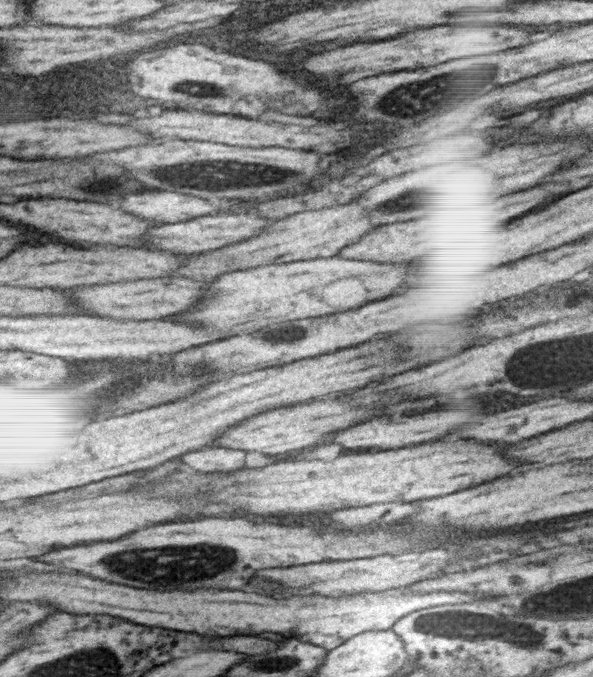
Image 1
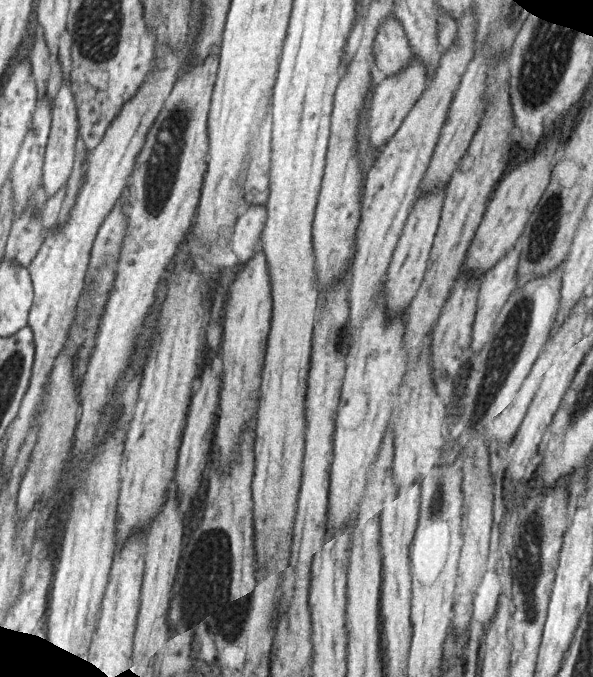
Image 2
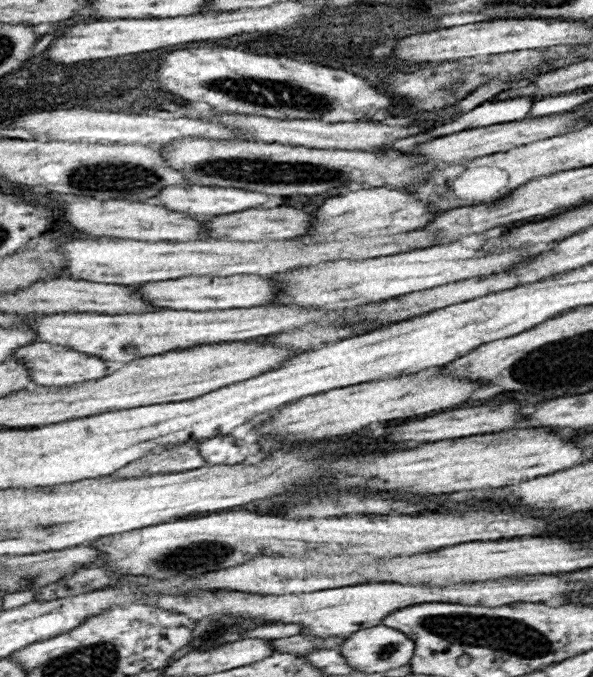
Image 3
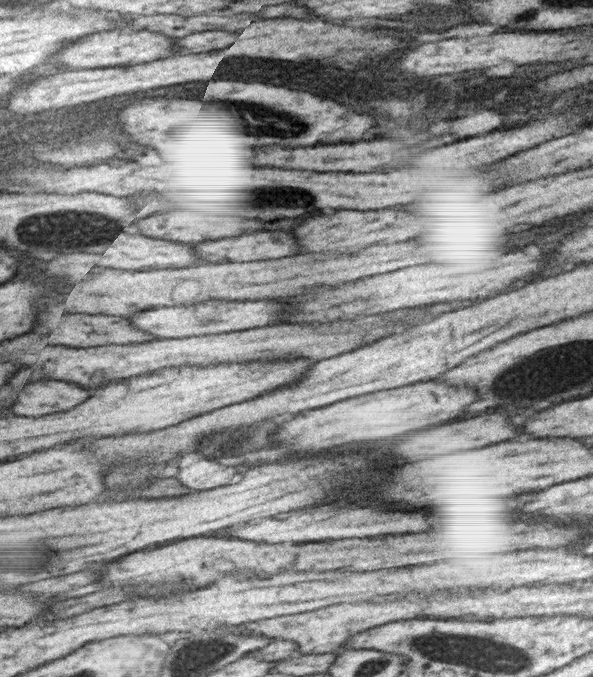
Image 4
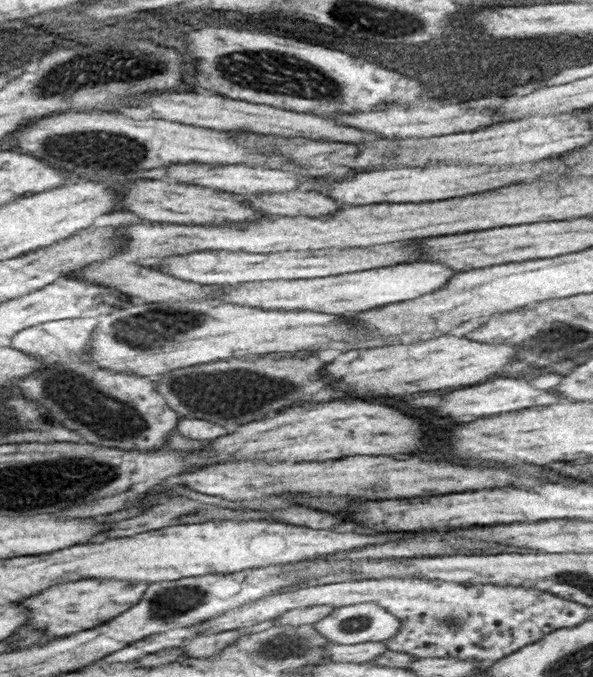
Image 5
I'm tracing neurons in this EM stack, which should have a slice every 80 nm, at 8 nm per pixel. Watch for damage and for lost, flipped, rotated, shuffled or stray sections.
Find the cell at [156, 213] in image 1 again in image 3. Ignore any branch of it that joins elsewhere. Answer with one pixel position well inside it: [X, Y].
[188, 200]

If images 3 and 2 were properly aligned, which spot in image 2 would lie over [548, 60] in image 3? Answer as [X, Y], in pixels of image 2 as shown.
[520, 663]

